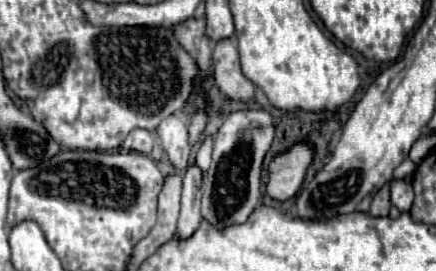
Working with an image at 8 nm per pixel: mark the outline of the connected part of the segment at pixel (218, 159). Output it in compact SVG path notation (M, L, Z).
M239 110L229 114L221 124L213 144L213 162L201 188L201 216L211 226L223 230L243 224L251 216L261 198L261 164L273 142L273 134L273 120L265 110Z

